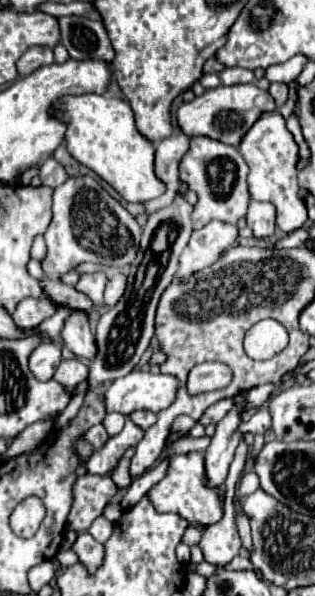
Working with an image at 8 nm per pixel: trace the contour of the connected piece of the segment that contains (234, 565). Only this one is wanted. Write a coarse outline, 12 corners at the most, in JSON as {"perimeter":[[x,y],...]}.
{"perimeter":[[237,555],[223,567],[225,571],[261,571],[249,561],[249,557]]}

